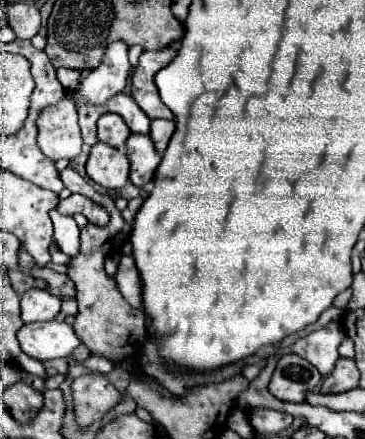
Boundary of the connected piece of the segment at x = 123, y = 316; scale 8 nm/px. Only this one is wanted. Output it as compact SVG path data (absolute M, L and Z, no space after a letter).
M63 170L61 172L61 180L65 184L65 188L69 188L71 192L79 192L85 194L87 198L91 198L93 202L105 206L111 214L109 226L99 228L95 224L87 224L81 230L81 248L79 254L71 258L71 262L67 264L67 276L73 280L75 288L77 288L77 302L79 302L79 314L75 318L75 332L77 336L83 340L85 346L89 346L91 354L107 354L107 358L111 362L119 362L127 356L131 356L133 350L139 350L141 342L147 338L147 326L145 326L145 314L133 306L129 306L129 302L123 298L123 294L119 292L115 280L105 272L103 262L105 256L115 250L117 246L125 244L129 240L129 232L131 232L131 224L127 224L121 216L121 212L115 208L115 200L107 194L99 194L89 182L85 182L75 170Z

